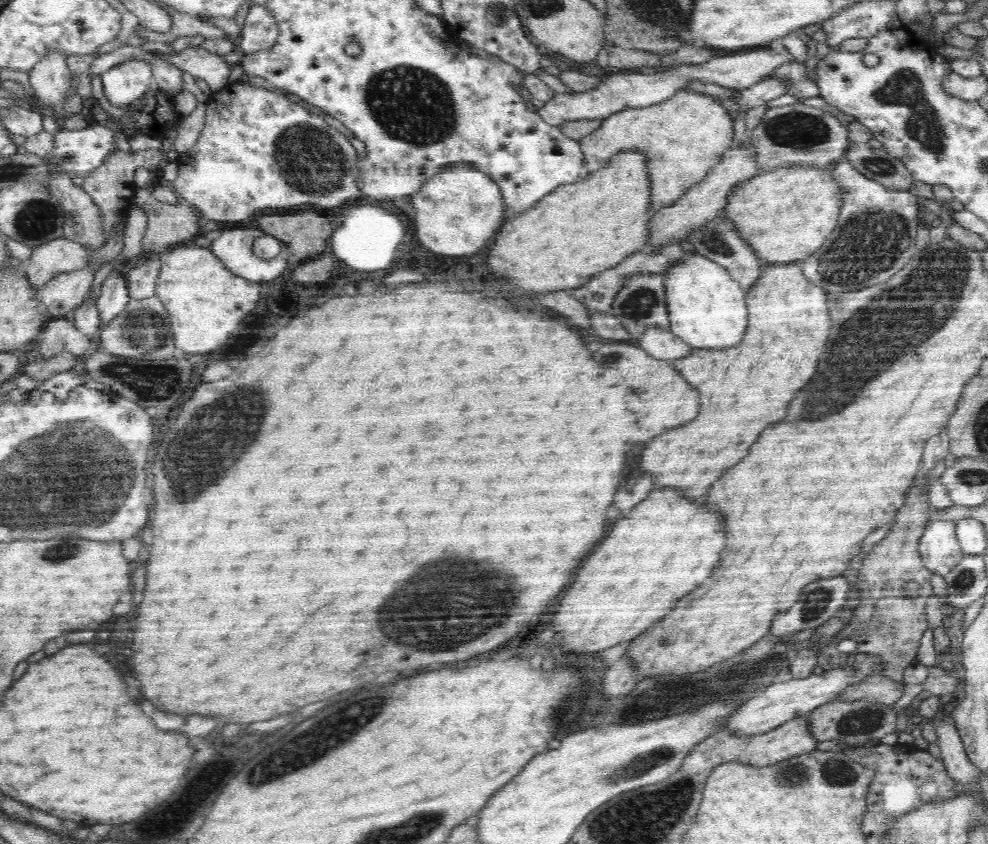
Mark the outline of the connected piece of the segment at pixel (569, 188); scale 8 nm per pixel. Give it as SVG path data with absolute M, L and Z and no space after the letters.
M628 150L612 156L606 168L589 173L574 184L564 184L544 195L526 212L507 217L496 236L494 248L488 254L488 270L498 274L502 282L520 286L524 292L558 292L580 288L599 272L616 266L631 254L648 247L651 210L651 180L647 173L647 158Z

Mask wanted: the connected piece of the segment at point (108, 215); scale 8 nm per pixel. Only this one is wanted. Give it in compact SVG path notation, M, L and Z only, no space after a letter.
M162 147L158 150L148 149L143 151L136 151L135 153L121 151L120 149L112 150L110 156L104 158L104 162L98 168L87 172L83 176L83 183L81 188L84 189L98 205L100 213L102 213L102 231L106 242L109 236L114 231L120 231L124 236L126 218L130 206L132 206L131 198L137 186L134 183L134 173L138 168L159 169L166 162L166 155L162 153Z

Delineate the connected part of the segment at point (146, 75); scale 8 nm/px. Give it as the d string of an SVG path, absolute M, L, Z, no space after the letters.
M144 59L115 64L101 74L101 80L108 102L122 109L154 85L152 65Z

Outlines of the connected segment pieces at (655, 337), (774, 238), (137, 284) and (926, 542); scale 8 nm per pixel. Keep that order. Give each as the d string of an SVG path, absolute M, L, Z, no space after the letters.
M650 326L638 338L640 338L638 340L639 347L657 360L682 359L685 356L690 356L693 350L690 344L685 344L684 340L671 332L671 329Z
M790 166L760 172L738 183L721 212L735 226L763 264L803 261L820 248L834 230L842 206L842 191L828 170Z
M163 254L143 257L141 266L133 268L126 275L126 286L131 299L150 298L156 294L157 278L163 264Z
M931 522L920 537L918 550L924 567L945 578L950 568L954 568L964 555L955 533L955 522Z

